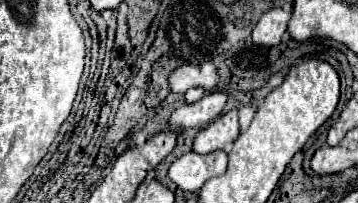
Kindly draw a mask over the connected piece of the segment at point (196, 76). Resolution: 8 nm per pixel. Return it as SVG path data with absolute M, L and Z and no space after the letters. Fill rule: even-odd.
M212 62L182 64L168 76L168 84L174 94L184 94L188 88L198 88L198 86L202 86L204 90L212 90L216 82L218 82L218 72Z

